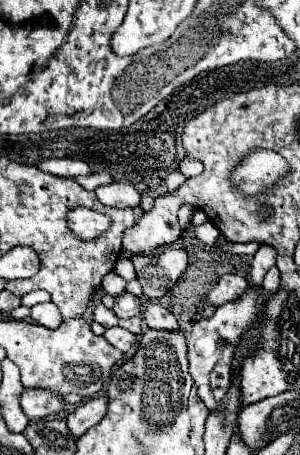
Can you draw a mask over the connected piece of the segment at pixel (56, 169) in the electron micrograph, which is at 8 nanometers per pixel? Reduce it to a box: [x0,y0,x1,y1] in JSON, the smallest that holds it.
[37,159,93,177]

